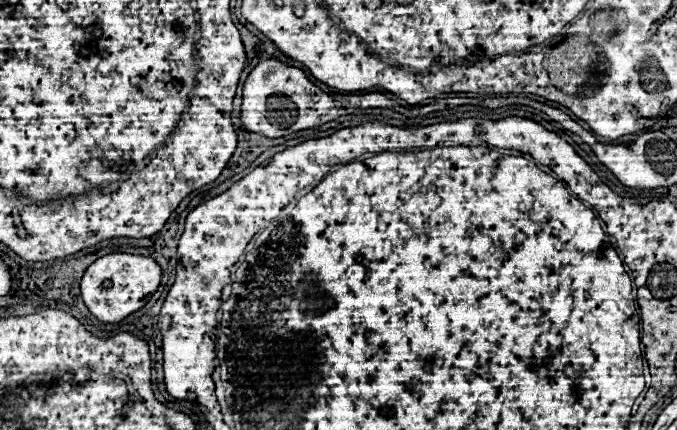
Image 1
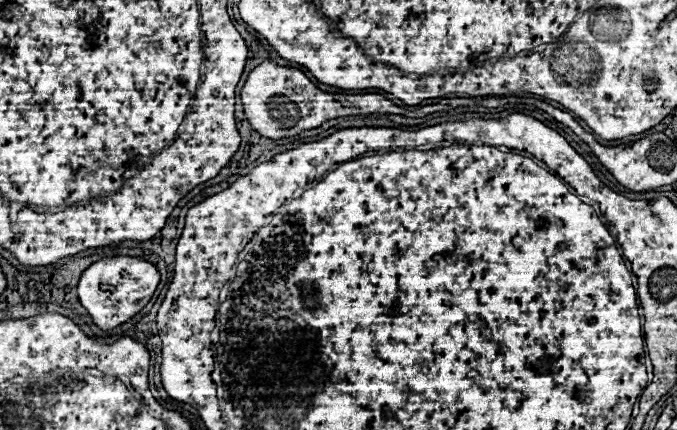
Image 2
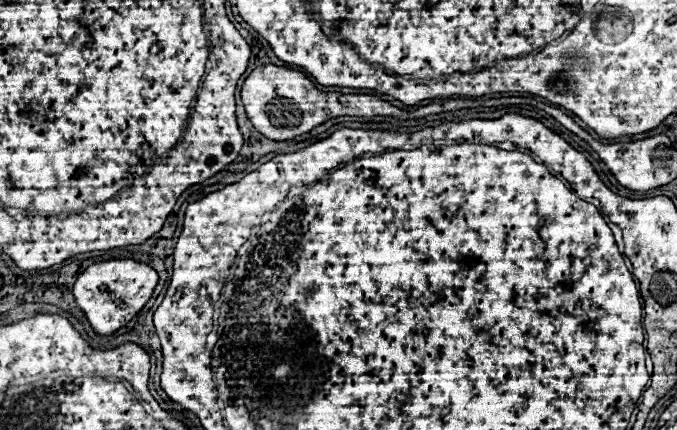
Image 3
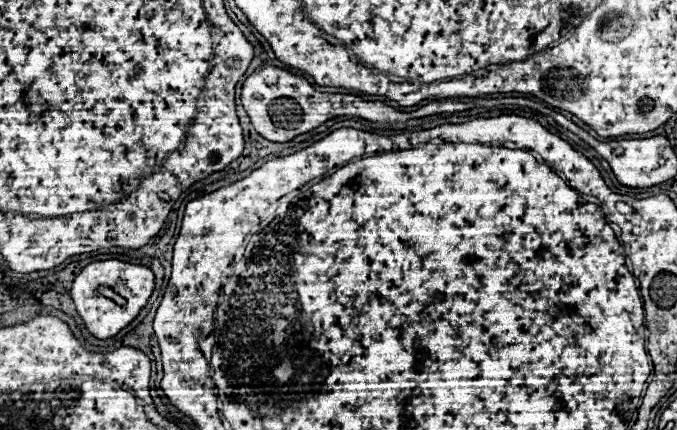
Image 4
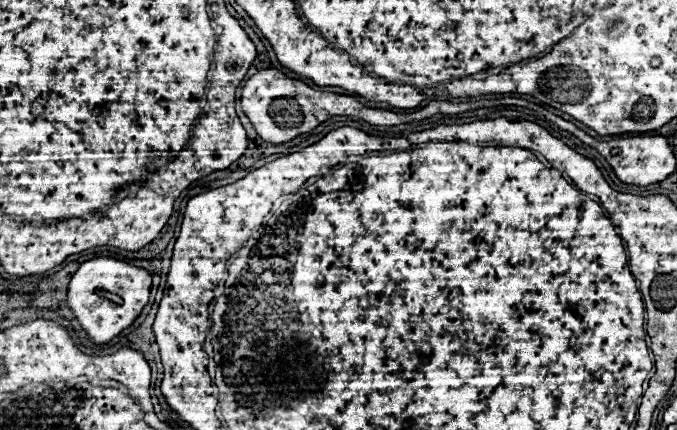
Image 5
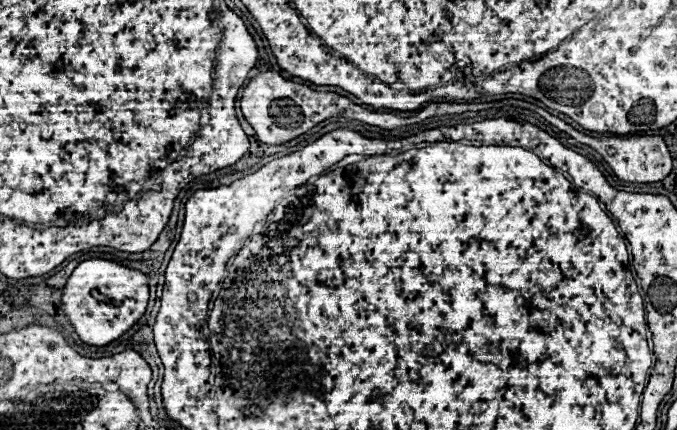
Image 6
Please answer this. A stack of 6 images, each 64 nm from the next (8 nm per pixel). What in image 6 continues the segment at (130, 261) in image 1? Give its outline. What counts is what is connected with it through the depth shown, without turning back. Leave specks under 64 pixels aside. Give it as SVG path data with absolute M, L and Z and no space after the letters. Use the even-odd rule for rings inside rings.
M90 258L78 264L78 268L72 272L64 286L60 302L60 310L74 326L80 340L90 346L106 346L118 340L142 318L146 306L148 306L146 274L102 258Z

